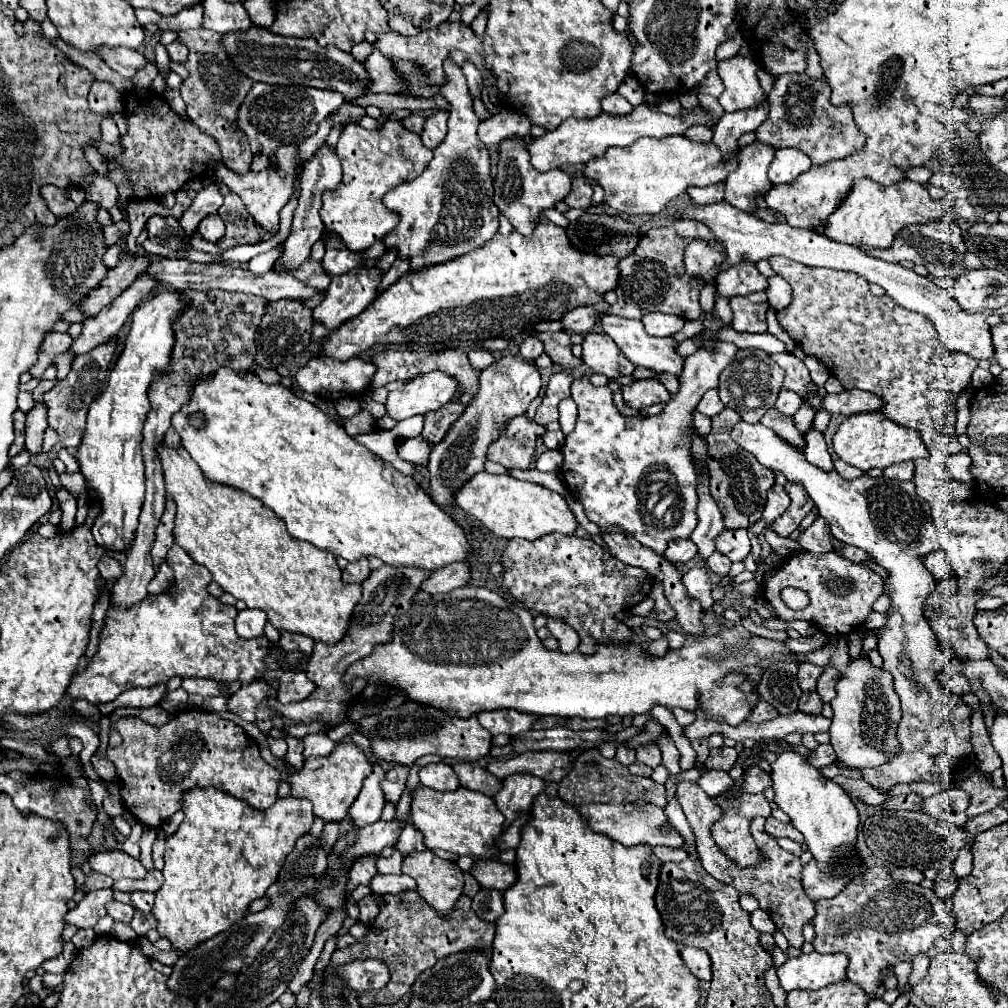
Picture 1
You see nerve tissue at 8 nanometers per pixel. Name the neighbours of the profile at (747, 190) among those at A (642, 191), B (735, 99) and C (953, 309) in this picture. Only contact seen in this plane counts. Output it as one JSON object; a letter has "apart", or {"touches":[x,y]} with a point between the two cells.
{"A":{"touches":[734,169]},"B":"apart","C":{"touches":[738,207]}}

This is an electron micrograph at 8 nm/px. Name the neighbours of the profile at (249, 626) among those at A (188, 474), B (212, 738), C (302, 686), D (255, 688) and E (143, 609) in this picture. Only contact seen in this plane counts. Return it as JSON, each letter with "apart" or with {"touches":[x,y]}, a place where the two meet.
{"A":{"touches":[261,610]},"B":"apart","C":"apart","D":"apart","E":{"touches":[239,635]}}

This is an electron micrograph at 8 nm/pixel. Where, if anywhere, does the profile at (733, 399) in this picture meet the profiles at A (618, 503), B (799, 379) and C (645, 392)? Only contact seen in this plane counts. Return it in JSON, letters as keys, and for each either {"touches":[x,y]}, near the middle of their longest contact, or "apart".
{"A":{"touches":[725,367]},"B":{"touches":[781,369]},"C":"apart"}

